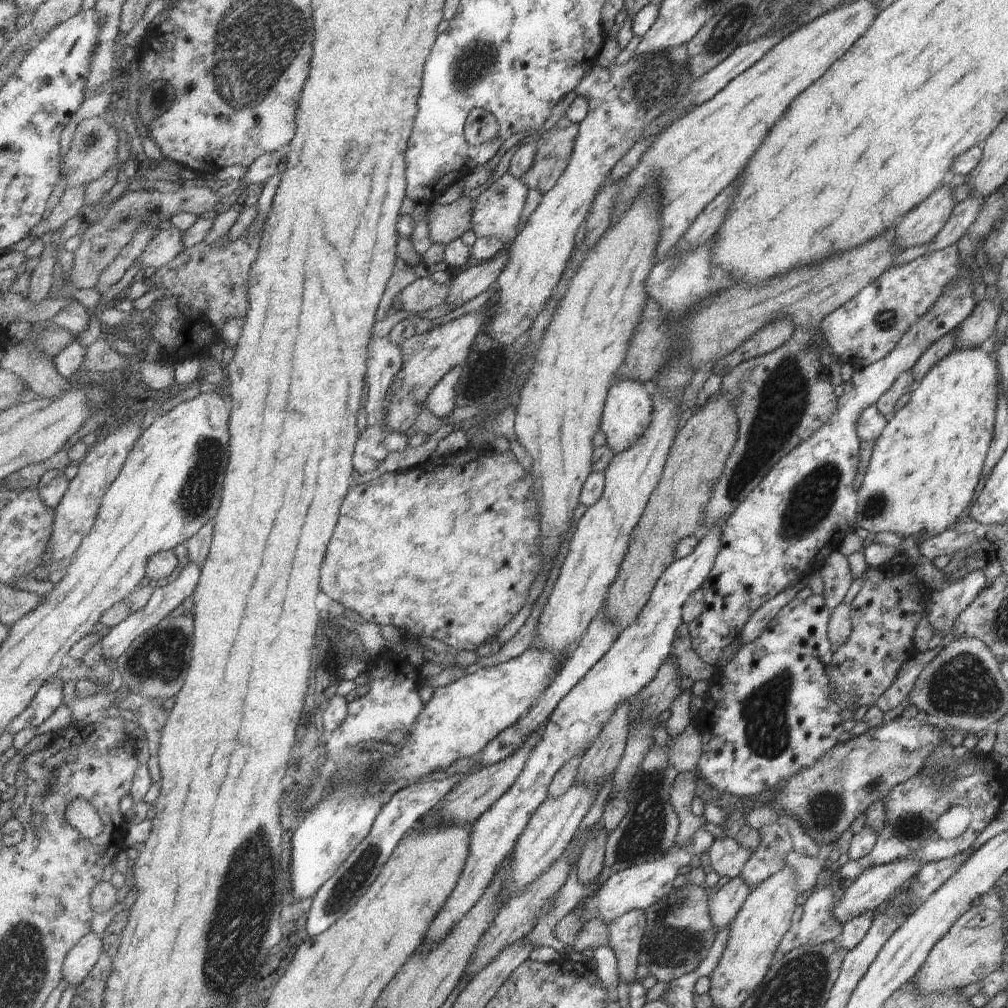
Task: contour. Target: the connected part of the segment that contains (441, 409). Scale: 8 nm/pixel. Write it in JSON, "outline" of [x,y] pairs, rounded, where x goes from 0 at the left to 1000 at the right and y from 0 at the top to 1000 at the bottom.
{"outline":[[[449,365],[430,387],[426,393],[425,405],[436,415],[442,415],[452,405],[452,393],[454,393],[454,379],[458,375],[459,365]]]}

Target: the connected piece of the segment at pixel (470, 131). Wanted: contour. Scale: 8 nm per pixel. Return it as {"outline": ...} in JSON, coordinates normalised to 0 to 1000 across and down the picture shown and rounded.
{"outline":[[[474,106],[466,112],[462,131],[467,144],[481,144],[495,136],[497,123],[489,111]]]}

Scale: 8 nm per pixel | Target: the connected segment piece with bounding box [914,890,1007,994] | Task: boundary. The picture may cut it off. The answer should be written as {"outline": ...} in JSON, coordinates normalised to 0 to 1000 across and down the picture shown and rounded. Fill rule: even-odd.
{"outline":[[[984,883],[975,887],[984,897],[964,897],[944,921],[925,939],[919,954],[907,968],[912,985],[934,985],[938,981],[950,982],[965,974],[975,973],[983,964],[995,956],[998,940],[997,907],[998,900],[993,891]]]}

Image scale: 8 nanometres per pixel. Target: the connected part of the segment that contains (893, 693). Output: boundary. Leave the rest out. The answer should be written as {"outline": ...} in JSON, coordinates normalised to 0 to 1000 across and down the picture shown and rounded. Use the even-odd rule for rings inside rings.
{"outline":[[[929,641],[926,644],[921,644],[918,647],[909,647],[903,652],[891,666],[887,677],[883,683],[873,690],[867,700],[871,701],[876,707],[887,704],[889,700],[893,700],[899,692],[902,692],[903,686],[907,683],[911,670],[915,664],[921,659],[936,643]]]}

